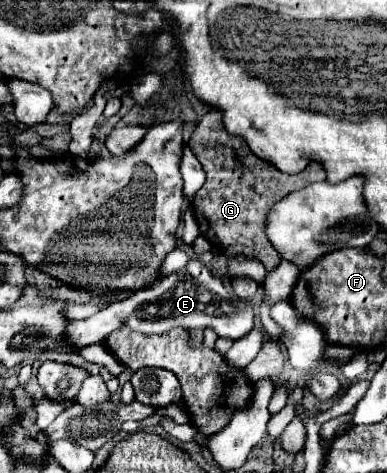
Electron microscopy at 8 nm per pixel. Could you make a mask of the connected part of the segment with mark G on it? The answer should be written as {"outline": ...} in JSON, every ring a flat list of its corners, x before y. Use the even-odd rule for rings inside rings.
{"outline":[[210,109,202,119,204,123,196,127,196,159,206,171,206,183,194,195,196,205,192,205,200,233,212,241,210,245,220,253,244,253,256,257,262,261,266,271,270,271,280,263,280,253,264,235,266,215,288,193,298,191,314,181,326,181,326,171,322,163,310,161,310,165,298,175,282,173,272,163,256,157,244,137,234,137,226,131,222,111]]}

